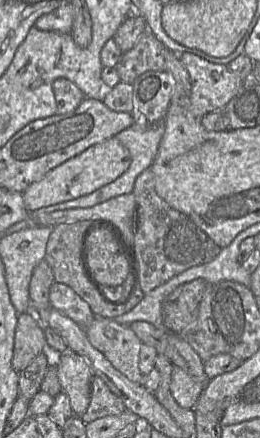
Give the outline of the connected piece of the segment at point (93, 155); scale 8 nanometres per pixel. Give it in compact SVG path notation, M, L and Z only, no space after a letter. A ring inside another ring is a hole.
M115 137L90 146L82 153L52 169L41 180L32 183L22 192L24 204L29 212L46 206L72 200L94 192L113 182L129 167L131 157L128 149Z

